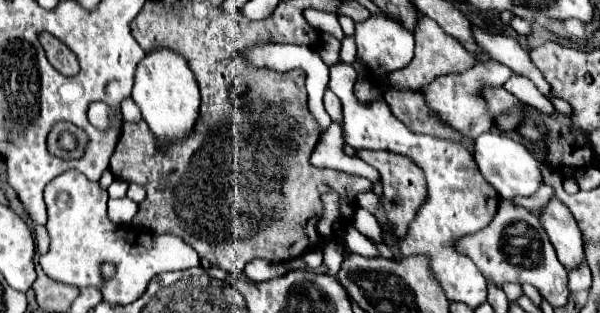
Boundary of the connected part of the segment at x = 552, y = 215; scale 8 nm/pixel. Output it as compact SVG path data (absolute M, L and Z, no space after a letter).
M552 197L550 203L542 207L540 223L566 269L572 269L584 261L584 241L578 223L558 197Z

